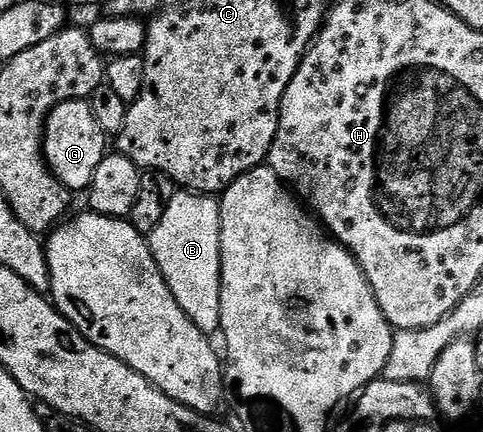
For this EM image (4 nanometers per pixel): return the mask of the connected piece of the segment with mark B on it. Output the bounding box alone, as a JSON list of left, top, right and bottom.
[149,191,222,335]

